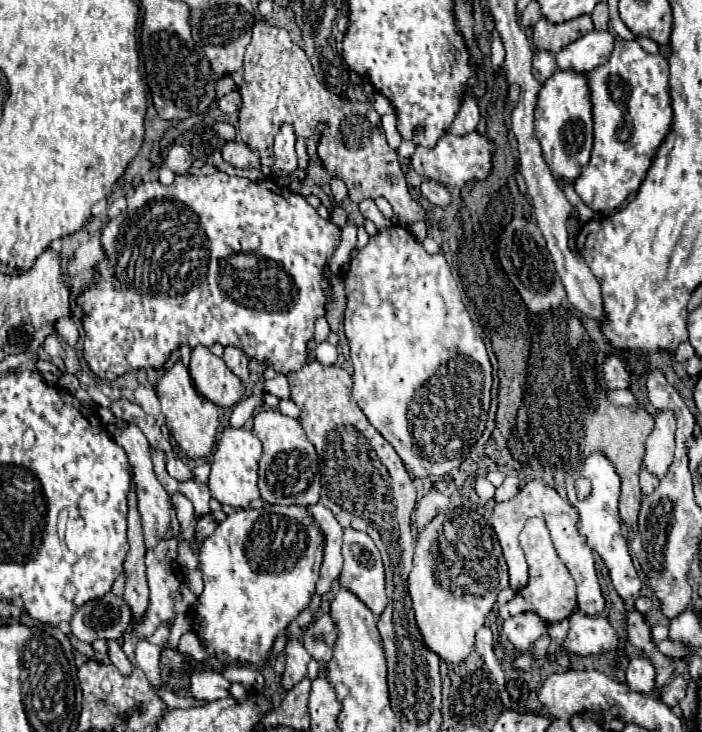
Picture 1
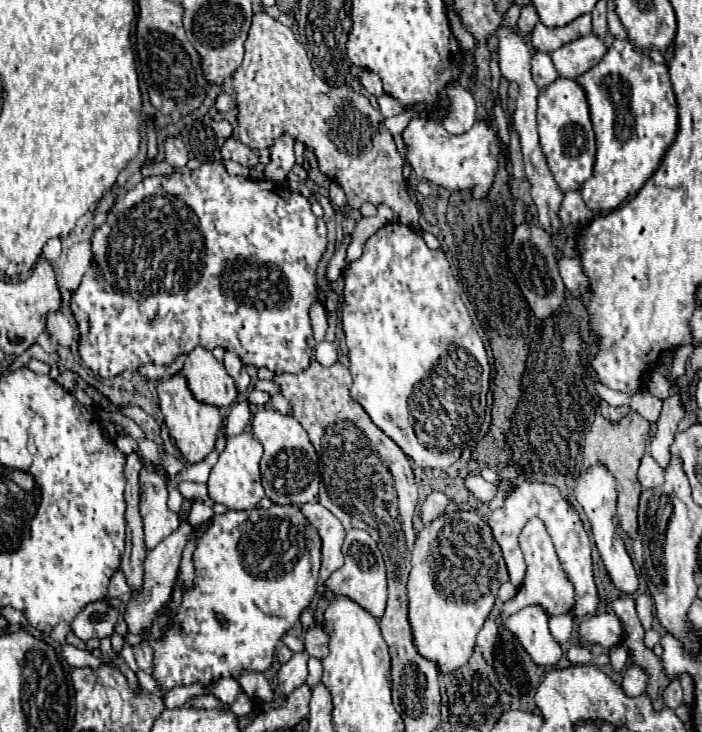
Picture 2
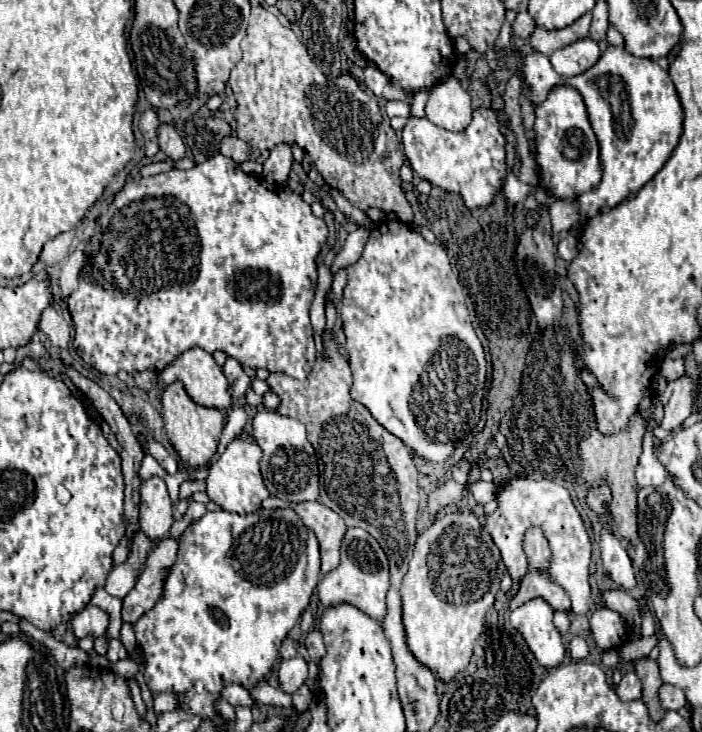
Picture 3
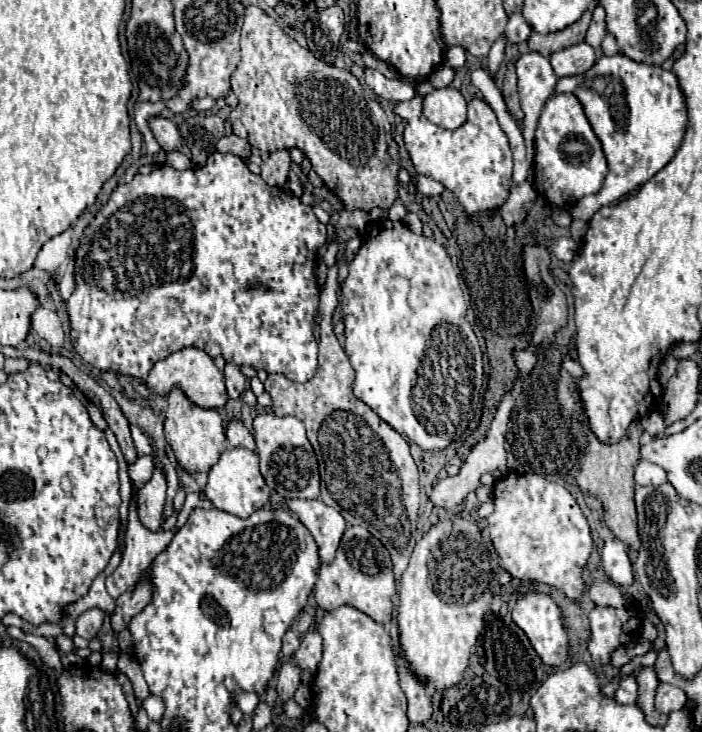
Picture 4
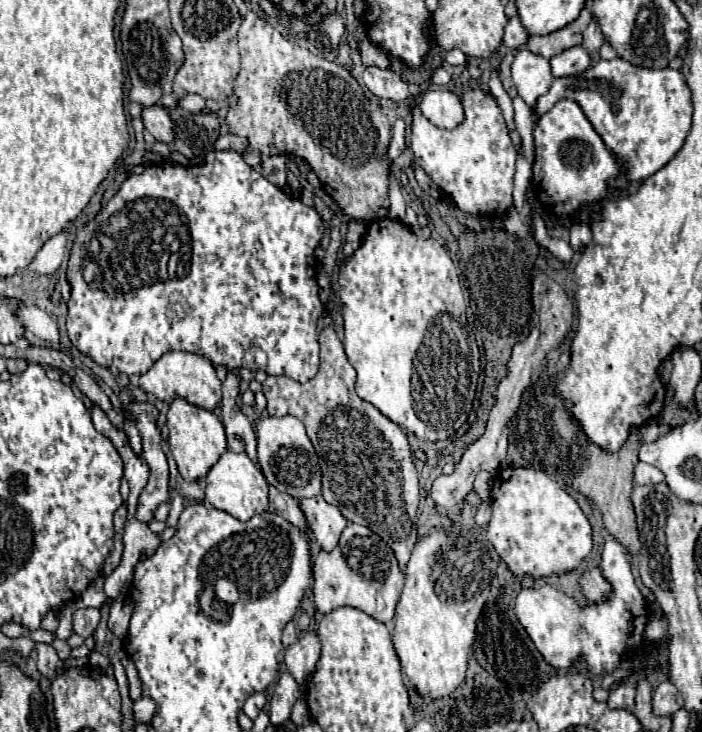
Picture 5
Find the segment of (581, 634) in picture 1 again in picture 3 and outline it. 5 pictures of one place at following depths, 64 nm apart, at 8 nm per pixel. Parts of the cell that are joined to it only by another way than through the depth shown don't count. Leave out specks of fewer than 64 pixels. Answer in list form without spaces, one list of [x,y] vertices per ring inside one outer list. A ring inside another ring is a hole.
[[[602,608],[590,616],[590,632],[602,650],[612,650],[628,640],[626,624],[618,612]]]

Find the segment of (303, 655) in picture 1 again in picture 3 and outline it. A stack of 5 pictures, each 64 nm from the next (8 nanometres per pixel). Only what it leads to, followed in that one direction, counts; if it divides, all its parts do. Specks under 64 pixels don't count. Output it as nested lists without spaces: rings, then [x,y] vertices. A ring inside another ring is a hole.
[[[296,656],[292,660],[284,660],[280,664],[280,670],[278,670],[280,688],[286,694],[294,694],[306,682],[306,676],[308,676],[308,668],[306,668],[306,660],[302,656]]]

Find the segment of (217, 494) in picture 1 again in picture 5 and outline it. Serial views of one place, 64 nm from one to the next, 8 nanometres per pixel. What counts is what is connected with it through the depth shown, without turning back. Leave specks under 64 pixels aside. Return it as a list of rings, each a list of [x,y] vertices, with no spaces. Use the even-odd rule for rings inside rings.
[[[226,450],[220,460],[206,474],[206,496],[204,500],[238,520],[250,520],[254,514],[268,510],[268,482],[264,480],[258,466],[248,458],[246,452]]]

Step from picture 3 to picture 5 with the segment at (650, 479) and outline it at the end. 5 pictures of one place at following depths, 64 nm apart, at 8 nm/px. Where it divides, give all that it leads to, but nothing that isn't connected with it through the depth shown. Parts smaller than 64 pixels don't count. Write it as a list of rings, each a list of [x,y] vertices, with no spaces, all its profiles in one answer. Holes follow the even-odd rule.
[[[638,462],[634,468],[634,482],[636,484],[660,484],[664,482],[664,474],[656,466]]]

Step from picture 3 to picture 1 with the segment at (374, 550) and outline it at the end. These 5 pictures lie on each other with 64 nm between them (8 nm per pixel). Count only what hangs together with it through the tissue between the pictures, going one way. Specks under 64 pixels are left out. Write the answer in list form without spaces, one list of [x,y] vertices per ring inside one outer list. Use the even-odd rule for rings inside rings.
[[[346,528],[342,556],[344,556],[344,568],[340,574],[340,584],[344,584],[348,590],[352,590],[374,612],[374,616],[380,616],[386,608],[384,566],[382,566],[382,558],[380,558],[380,552],[378,552],[374,540],[364,532],[356,532],[352,528]]]

